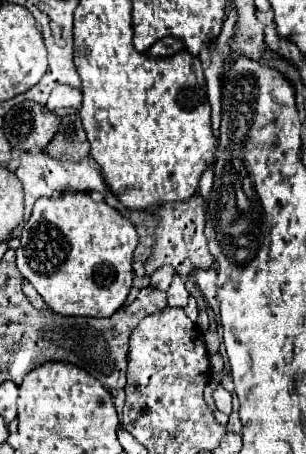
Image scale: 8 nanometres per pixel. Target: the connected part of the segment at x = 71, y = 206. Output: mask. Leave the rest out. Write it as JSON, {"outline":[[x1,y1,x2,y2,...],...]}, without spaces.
{"outline":[[64,192,60,198,42,198,34,204,30,220,24,224,16,266,20,274,38,290,50,310,62,316,112,316,128,298,132,288,132,254,138,246,134,224,106,202,94,202,86,192]]}

